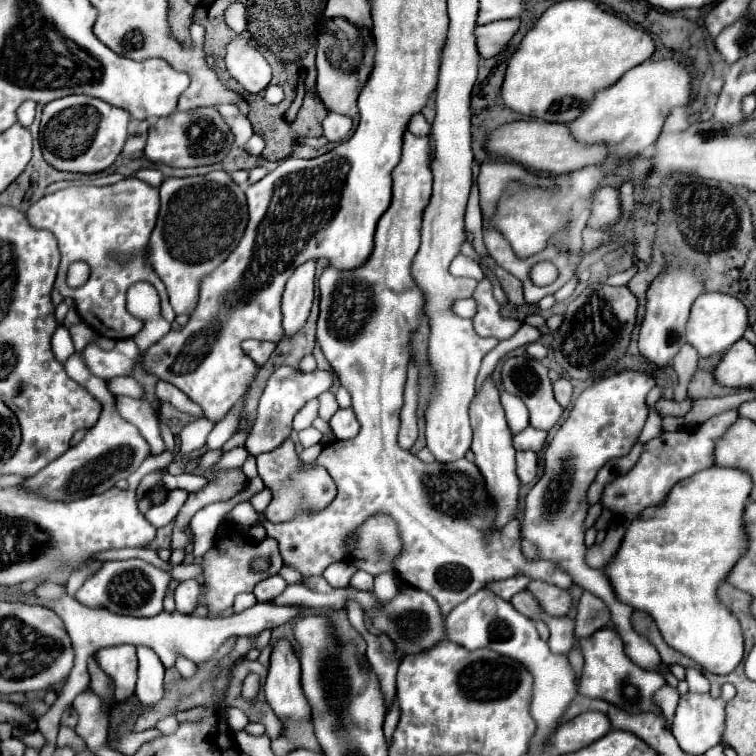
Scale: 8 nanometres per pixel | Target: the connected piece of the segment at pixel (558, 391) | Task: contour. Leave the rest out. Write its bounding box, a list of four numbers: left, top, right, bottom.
[553,377,573,407]

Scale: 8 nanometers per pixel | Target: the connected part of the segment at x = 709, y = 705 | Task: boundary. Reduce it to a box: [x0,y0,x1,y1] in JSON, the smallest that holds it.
[671,693,725,755]

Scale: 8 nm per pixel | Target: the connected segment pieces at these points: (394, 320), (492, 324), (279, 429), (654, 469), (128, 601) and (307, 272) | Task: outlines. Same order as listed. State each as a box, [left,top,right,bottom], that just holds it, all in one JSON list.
[[263,129,573,615],[473,278,523,341],[245,367,331,455],[603,411,737,523],[75,559,171,617],[281,259,315,335]]

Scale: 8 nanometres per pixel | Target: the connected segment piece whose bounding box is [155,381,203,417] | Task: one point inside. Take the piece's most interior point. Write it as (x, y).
(165, 392)

